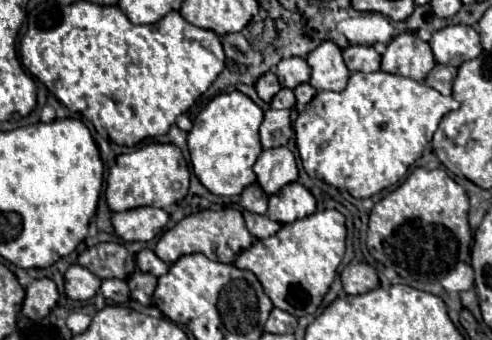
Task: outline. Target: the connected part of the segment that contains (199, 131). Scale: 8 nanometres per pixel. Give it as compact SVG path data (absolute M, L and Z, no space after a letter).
M227 92L215 96L195 118L193 130L189 132L189 154L195 176L201 184L217 196L235 196L245 190L245 186L255 184L257 176L253 164L261 154L259 126L263 120L263 110L243 92Z

